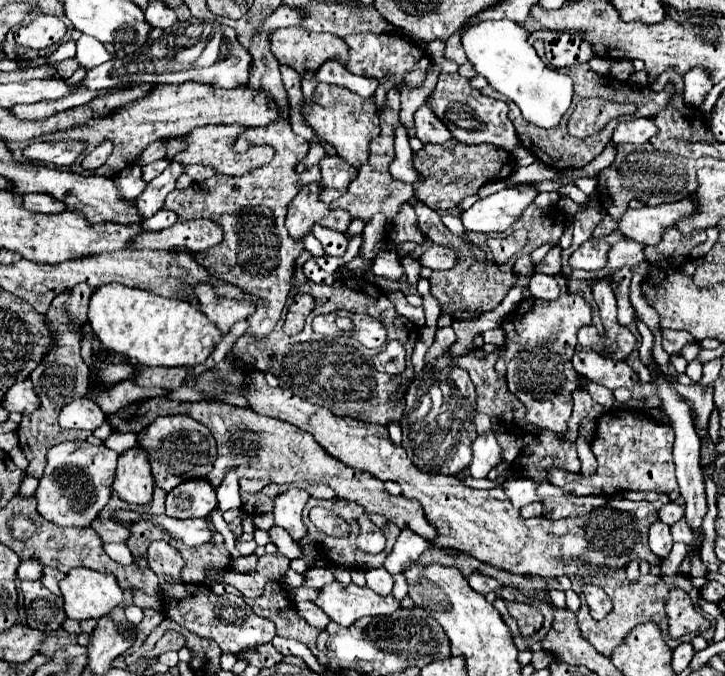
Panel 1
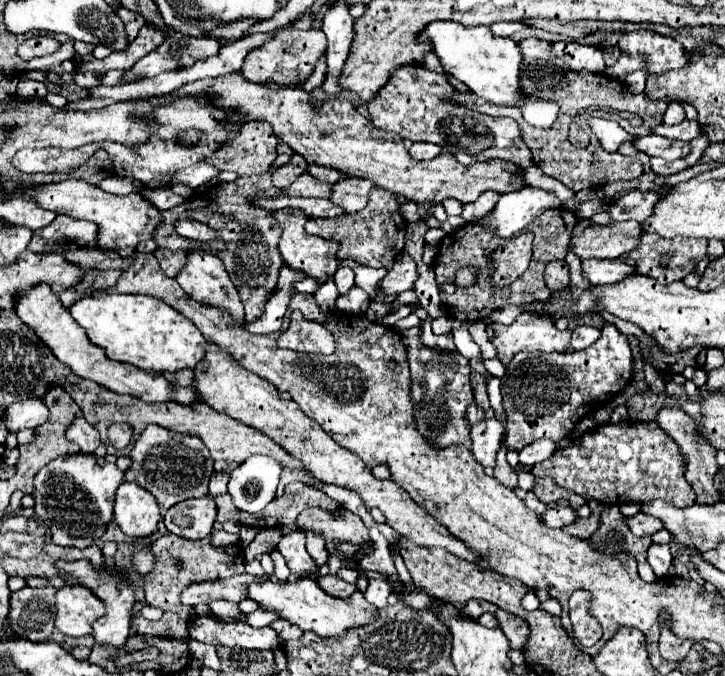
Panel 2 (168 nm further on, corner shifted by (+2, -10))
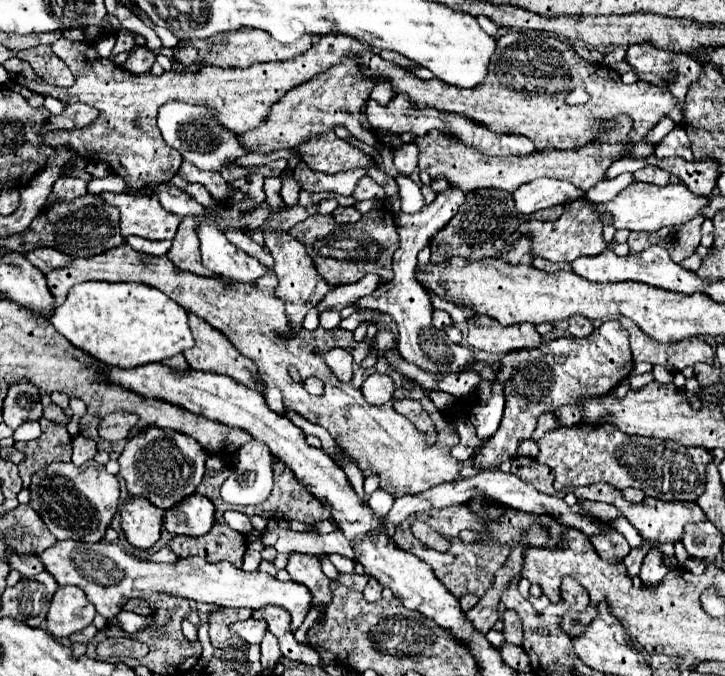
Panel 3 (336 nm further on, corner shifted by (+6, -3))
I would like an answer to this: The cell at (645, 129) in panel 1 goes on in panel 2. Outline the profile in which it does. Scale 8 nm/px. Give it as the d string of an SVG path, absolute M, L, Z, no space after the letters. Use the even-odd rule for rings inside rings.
M647 135L643 139L635 139L635 147L651 157L663 157L667 161L675 161L675 159L687 157L691 153L689 143L659 137L659 135Z

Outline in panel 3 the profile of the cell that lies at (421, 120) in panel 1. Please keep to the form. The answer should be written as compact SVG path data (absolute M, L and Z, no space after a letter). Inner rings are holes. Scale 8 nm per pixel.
M409 142L409 144L395 150L395 166L405 176L415 172L417 158L419 158L419 146L415 142Z

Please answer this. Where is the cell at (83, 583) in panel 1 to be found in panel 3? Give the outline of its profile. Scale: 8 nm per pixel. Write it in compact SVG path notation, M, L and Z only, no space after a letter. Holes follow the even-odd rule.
M59 586L47 612L47 630L57 638L67 638L93 624L95 608L77 586Z

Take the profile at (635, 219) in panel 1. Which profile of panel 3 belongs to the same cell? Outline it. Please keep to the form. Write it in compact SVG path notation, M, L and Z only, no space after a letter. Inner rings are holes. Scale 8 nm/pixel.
M587 198L575 200L565 204L565 210L561 214L559 220L555 222L542 222L540 220L529 220L520 225L519 228L509 238L507 238L507 246L513 244L521 234L526 234L533 238L533 254L547 258L551 262L573 262L579 256L597 256L601 254L607 244L601 236L601 222L597 218L597 212L593 208L593 204Z

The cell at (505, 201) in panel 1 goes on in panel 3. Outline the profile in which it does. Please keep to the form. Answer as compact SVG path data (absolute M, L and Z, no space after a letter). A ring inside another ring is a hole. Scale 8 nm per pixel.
M539 178L529 184L519 186L513 192L515 208L521 214L535 214L537 210L555 206L555 204L567 204L571 200L583 198L583 192L575 188L571 182L563 180L551 180L551 178Z

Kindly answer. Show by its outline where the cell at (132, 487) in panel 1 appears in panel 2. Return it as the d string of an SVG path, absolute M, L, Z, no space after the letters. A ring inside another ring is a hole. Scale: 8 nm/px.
M125 483L117 489L113 519L125 535L149 537L159 531L157 525L161 521L161 511L149 491L135 483Z

